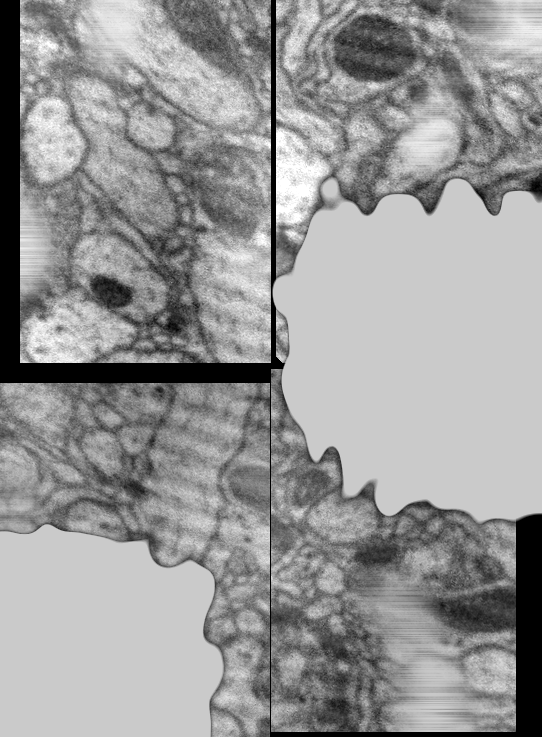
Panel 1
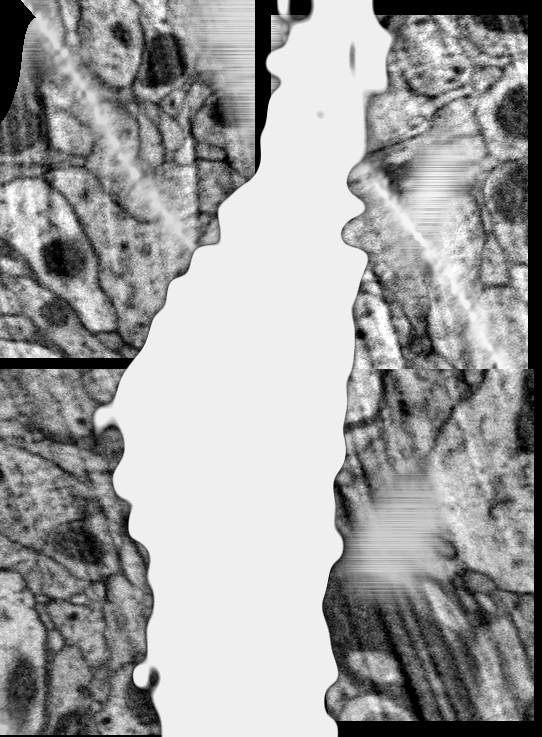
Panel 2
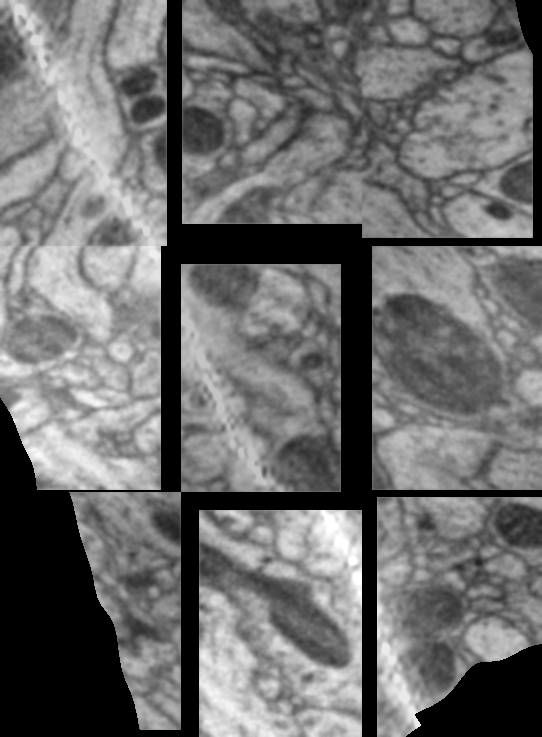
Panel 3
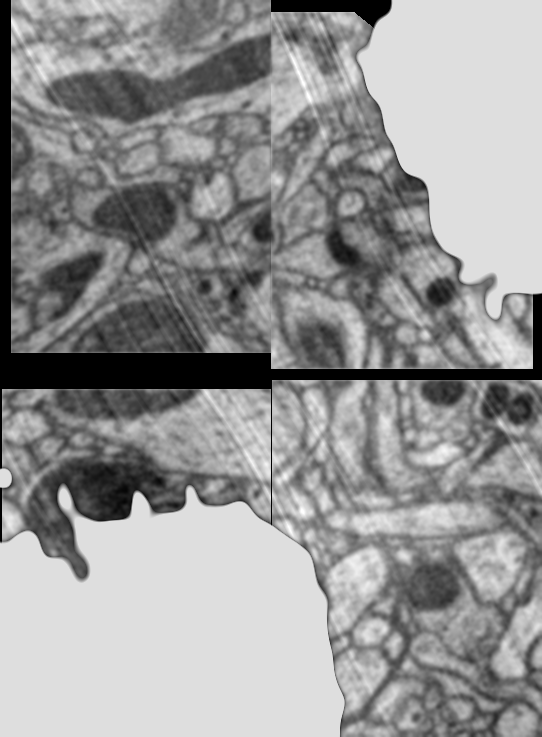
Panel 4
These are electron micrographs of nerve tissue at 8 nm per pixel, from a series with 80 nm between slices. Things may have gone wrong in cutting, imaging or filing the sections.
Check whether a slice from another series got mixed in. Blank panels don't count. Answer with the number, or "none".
2

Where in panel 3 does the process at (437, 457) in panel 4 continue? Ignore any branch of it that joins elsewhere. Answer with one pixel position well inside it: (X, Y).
(269, 103)

